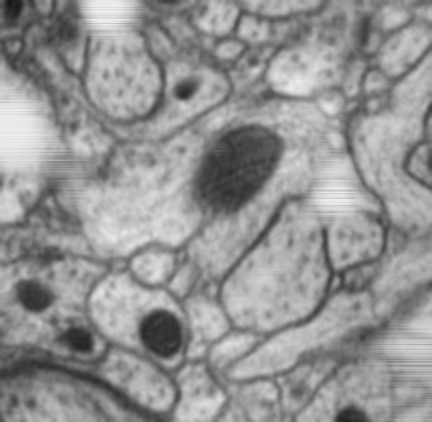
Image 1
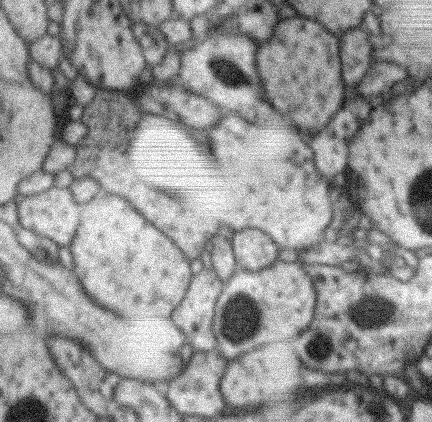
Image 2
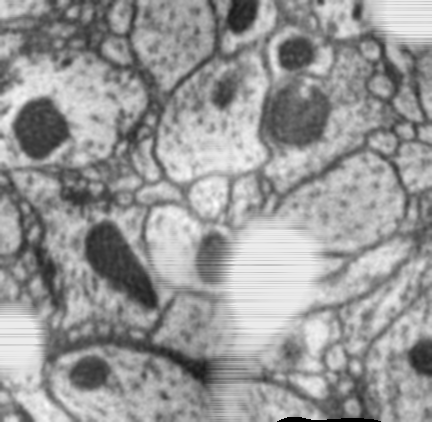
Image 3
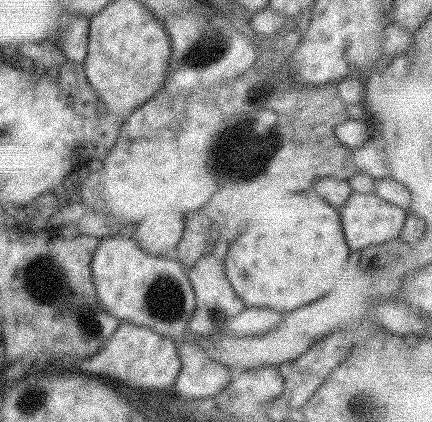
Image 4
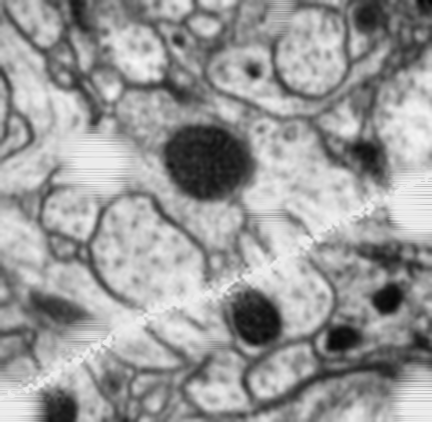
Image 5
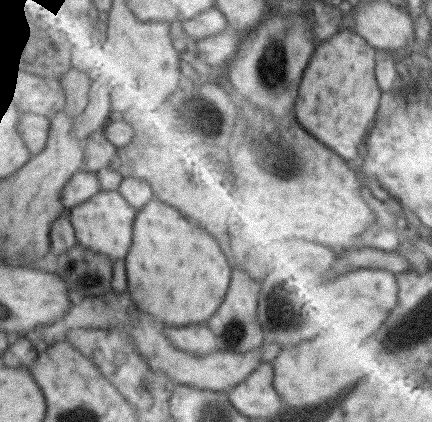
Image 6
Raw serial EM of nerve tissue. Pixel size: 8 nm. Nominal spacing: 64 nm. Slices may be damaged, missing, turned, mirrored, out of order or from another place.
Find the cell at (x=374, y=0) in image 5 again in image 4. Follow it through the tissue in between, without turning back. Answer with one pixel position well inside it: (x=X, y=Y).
(x=74, y=44)

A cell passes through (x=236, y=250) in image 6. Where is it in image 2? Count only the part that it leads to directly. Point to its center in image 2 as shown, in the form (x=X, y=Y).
(x=221, y=255)

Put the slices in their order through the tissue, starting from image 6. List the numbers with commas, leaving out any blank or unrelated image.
6, 3, 4, 2, 1, 5

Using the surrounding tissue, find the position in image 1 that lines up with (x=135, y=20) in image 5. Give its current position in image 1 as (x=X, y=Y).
(x=295, y=47)

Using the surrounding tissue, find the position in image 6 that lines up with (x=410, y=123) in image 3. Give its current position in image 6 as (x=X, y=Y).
(x=104, y=172)

